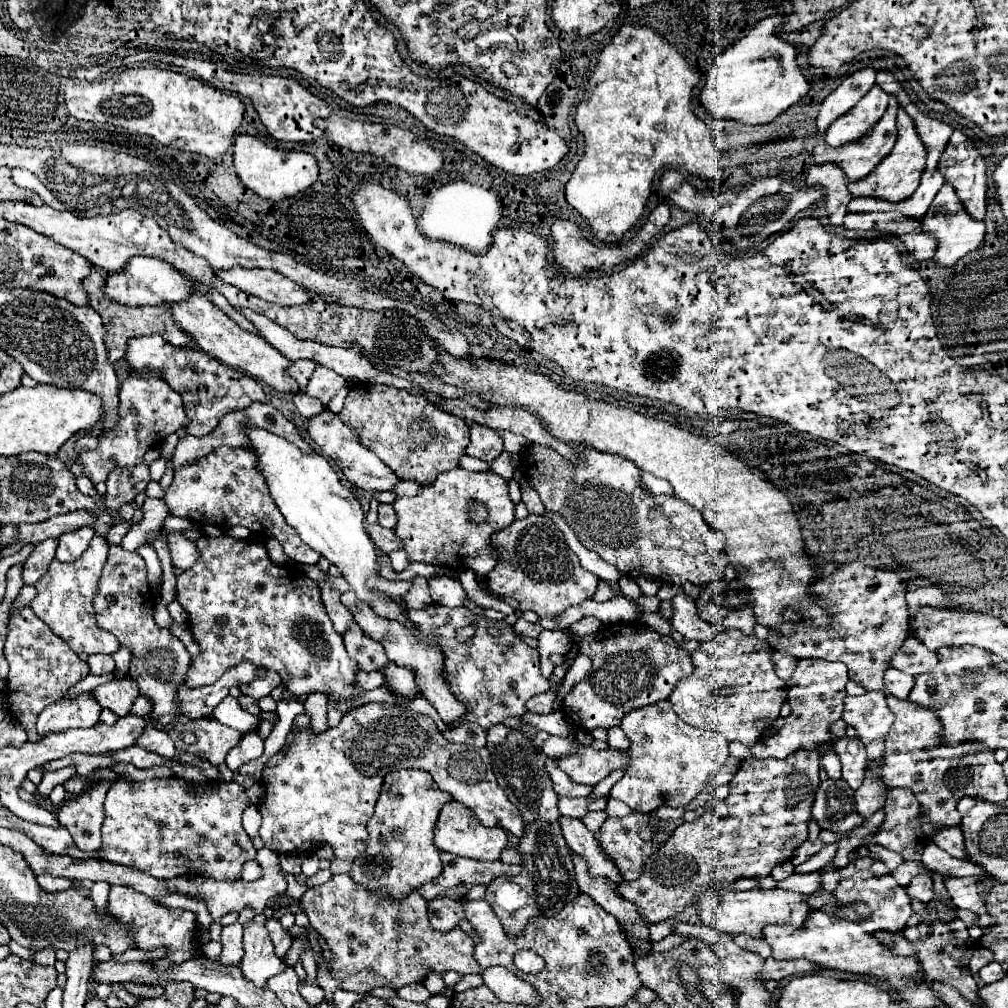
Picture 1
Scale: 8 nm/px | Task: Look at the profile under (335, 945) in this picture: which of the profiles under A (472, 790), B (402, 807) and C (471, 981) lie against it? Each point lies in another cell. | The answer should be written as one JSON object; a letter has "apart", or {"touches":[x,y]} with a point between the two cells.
{"A":{"touches":[341,873]},"B":{"touches":[380,891]},"C":{"touches":[471,973]}}

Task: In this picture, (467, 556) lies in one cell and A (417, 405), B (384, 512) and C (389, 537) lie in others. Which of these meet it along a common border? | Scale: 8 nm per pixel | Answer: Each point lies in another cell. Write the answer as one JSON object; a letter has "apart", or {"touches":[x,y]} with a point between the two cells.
{"A":{"touches":[438,474]},"B":{"touches":[395,514]},"C":{"touches":[398,538]}}

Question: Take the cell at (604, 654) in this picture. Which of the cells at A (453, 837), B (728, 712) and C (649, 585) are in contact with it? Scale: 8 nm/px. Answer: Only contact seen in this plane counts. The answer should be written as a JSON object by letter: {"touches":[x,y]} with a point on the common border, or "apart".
{"A":"apart","B":{"touches":[683,677]},"C":"apart"}

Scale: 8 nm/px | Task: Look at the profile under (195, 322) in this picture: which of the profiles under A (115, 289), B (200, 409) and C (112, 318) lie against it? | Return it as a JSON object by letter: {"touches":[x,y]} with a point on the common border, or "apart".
{"A":{"touches":[184,300]},"B":{"touches":[229,366]},"C":{"touches":[181,326]}}

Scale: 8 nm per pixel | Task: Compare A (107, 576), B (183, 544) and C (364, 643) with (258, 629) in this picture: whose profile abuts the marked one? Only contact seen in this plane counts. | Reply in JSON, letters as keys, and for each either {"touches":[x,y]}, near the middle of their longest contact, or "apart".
{"A":{"touches":[187,671]},"B":{"touches":[197,559]},"C":{"touches":[347,652]}}

